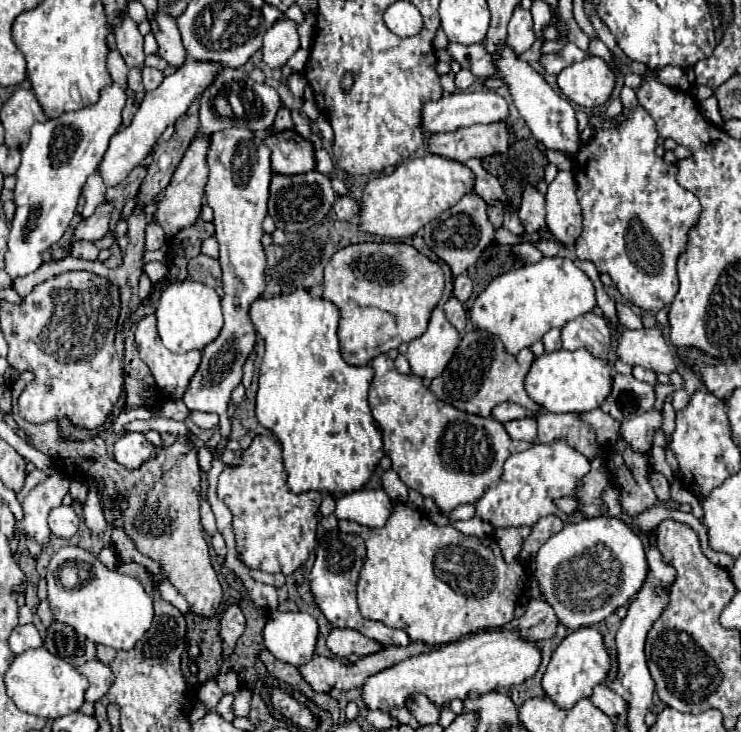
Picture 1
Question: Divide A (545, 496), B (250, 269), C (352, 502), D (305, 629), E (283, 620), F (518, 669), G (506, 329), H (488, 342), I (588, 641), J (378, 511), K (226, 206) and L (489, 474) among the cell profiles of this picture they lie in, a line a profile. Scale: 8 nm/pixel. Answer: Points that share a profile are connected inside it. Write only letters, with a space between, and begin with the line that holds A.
A
B K
C J
D E
F
G
H
I
L

